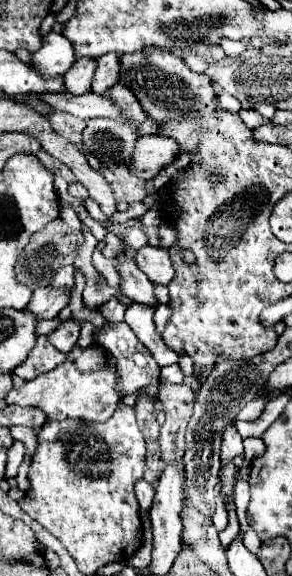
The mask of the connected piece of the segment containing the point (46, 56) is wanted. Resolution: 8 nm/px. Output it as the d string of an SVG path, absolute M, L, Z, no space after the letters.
M51 30L43 36L43 46L39 52L33 54L31 64L37 70L43 70L47 78L53 78L55 74L65 74L75 64L75 60L75 48L71 46L71 40Z

